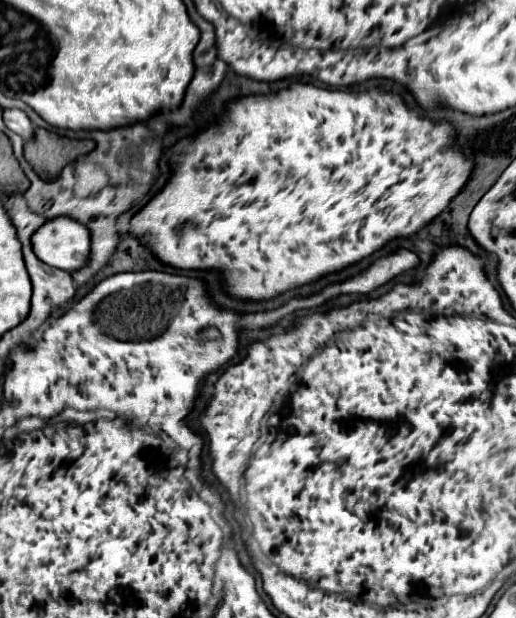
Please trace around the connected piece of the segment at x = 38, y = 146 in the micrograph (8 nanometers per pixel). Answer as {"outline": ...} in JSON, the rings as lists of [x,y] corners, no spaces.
{"outline":[[[36,129],[36,137],[26,141],[24,157],[44,181],[54,181],[62,169],[96,149],[92,139],[68,139],[46,129]]]}

